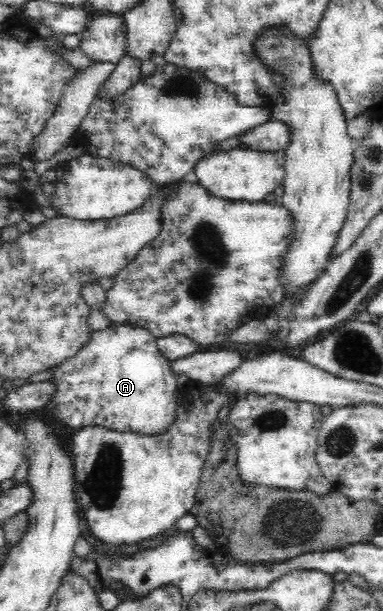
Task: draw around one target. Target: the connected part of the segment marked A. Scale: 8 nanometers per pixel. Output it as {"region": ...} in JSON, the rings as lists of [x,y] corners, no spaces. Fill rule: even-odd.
{"region":[[[113,323],[105,331],[91,331],[87,345],[77,355],[51,369],[50,381],[57,384],[57,391],[43,413],[78,432],[87,427],[103,427],[108,431],[131,432],[151,438],[167,435],[177,422],[180,388],[171,371],[172,361],[161,355],[157,340],[150,331],[131,324]]]}

